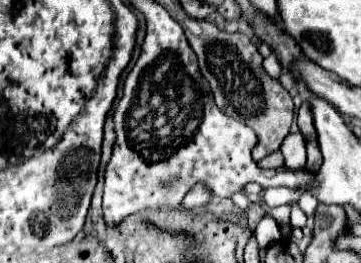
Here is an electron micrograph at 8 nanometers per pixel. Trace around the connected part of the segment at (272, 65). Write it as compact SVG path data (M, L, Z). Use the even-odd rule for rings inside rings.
M273 53L263 59L262 67L267 75L274 79L278 79L282 72L282 67Z

